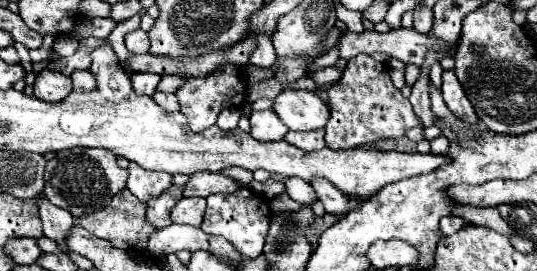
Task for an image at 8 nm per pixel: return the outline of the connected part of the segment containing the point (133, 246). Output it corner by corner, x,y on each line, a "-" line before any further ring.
127,187
117,193
117,197
113,197
113,201
109,205
105,205
105,209
99,209
97,213
89,213
85,217
79,217
77,223
91,231
95,237
99,239
105,239
109,241
113,247
117,249
125,249
125,251
137,251
141,255
147,255
145,253
145,245
151,237
151,233
155,233
157,229
153,229
153,225
149,225
145,221
145,209
147,209
147,203
139,201

